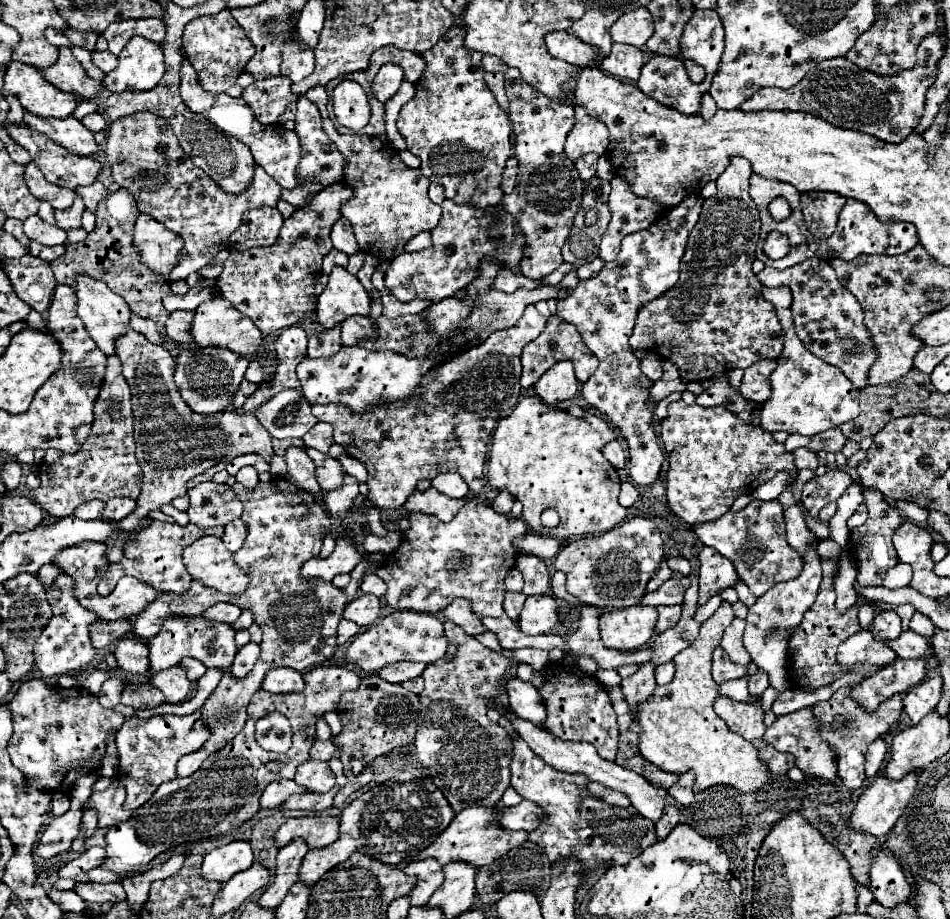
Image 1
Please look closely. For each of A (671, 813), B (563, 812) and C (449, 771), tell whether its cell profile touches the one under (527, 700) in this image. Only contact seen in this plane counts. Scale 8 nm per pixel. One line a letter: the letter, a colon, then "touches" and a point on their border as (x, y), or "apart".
A: apart
B: apart
C: touches (505, 685)

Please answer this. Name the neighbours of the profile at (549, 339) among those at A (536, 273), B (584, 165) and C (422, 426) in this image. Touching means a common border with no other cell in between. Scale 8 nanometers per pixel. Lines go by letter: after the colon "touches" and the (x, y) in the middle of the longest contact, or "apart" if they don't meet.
A: apart
B: apart
C: touches (521, 352)

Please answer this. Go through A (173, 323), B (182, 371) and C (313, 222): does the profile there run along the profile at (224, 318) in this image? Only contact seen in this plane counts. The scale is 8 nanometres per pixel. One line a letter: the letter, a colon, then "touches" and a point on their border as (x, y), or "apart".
A: touches (191, 327)
B: touches (227, 349)
C: touches (242, 313)

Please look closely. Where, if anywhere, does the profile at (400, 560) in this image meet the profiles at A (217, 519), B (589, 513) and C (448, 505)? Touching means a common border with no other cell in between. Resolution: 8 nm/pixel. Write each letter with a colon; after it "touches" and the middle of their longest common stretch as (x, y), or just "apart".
A: apart
B: touches (525, 522)
C: touches (435, 515)

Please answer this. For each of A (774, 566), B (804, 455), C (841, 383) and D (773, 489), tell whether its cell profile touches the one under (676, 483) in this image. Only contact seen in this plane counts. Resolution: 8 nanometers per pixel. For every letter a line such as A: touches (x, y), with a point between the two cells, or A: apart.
A: touches (712, 519)
B: touches (793, 462)
C: touches (765, 429)
D: touches (771, 478)

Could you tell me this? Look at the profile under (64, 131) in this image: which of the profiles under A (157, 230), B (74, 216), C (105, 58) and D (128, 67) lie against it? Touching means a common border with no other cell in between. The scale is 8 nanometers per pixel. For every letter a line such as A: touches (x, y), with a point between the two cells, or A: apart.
A: apart
B: apart
C: apart
D: apart

